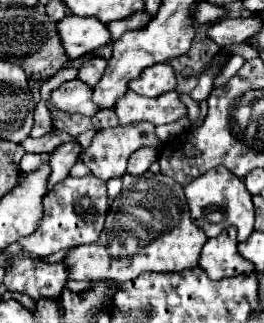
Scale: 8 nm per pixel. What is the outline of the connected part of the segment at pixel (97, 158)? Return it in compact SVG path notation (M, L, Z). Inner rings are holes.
M141 122L141 124L129 124L129 126L117 126L117 128L109 128L109 130L101 130L95 134L91 146L85 150L83 162L89 166L91 174L103 182L111 180L111 178L121 178L127 170L127 160L129 156L139 150L141 146L151 146L157 152L161 152L161 140L155 134L155 126L149 122Z

